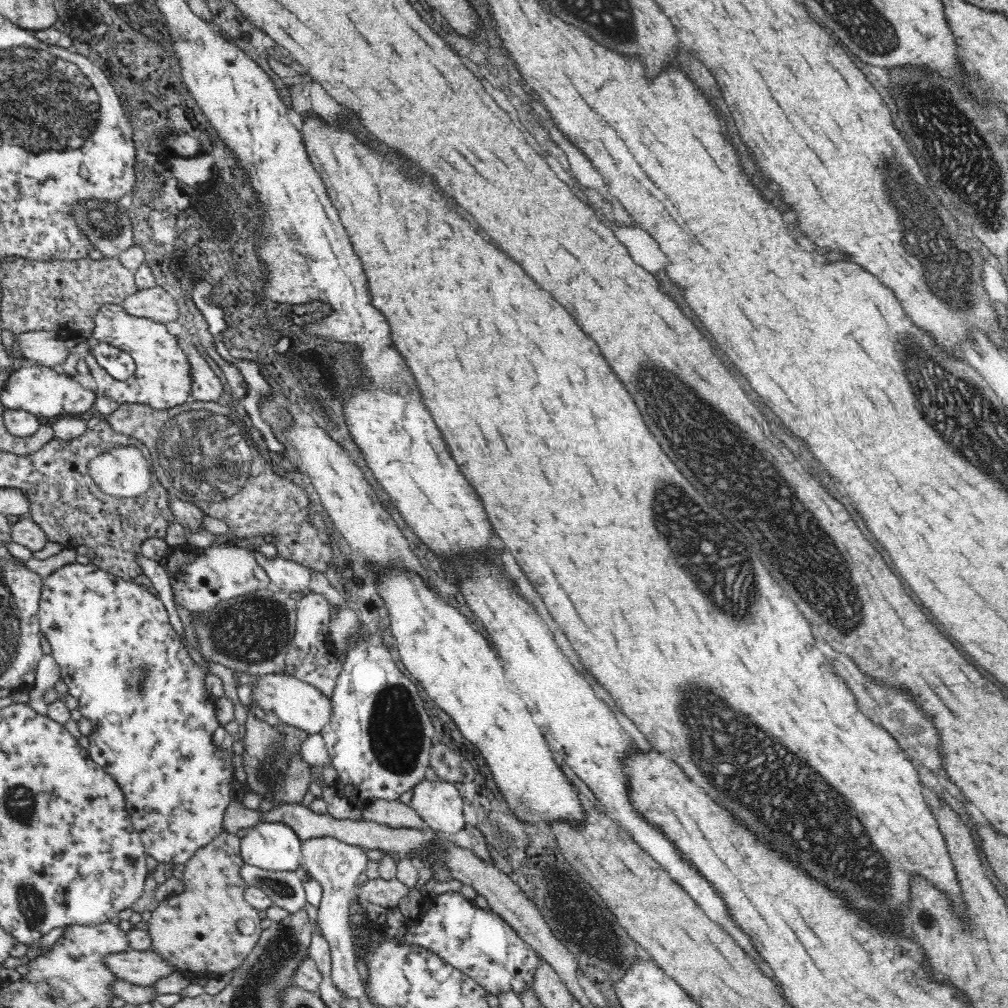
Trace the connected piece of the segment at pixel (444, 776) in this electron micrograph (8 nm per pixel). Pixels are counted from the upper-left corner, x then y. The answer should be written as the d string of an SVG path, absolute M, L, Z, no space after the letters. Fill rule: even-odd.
M434 744L431 748L430 767L438 779L452 783L474 781L474 768L460 754L452 752L446 744Z

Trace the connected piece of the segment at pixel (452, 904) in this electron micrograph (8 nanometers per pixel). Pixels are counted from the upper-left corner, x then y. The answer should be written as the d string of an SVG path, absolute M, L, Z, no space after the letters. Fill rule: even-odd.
M448 891L432 897L425 896L420 920L410 921L408 925L409 934L397 938L402 945L416 944L436 953L446 963L470 975L486 992L498 996L500 992L512 990L521 998L521 992L526 987L531 988L540 956L501 915L494 913L492 909L481 908L459 892Z

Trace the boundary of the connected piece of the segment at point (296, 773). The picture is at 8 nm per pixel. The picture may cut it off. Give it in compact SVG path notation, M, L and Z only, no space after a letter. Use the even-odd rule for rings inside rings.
M248 712L246 720L246 732L244 739L244 772L246 773L246 783L244 788L258 795L260 799L270 798L274 805L286 803L300 803L306 792L309 790L313 778L311 777L311 765L307 764L301 756L301 745L308 739L306 731L300 731L298 728L292 728L286 724L279 723L278 726L270 726L264 720L258 720L254 712Z

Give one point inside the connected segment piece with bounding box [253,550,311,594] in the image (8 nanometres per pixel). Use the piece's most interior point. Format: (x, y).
(286, 575)

